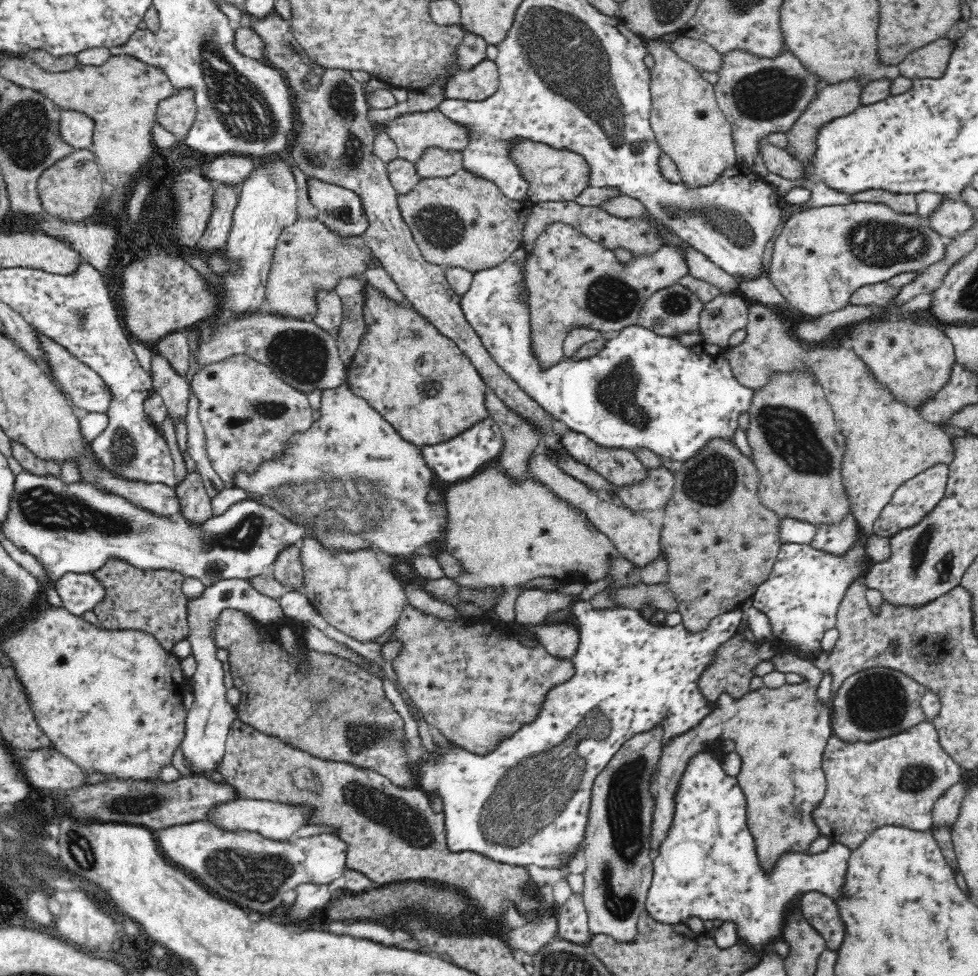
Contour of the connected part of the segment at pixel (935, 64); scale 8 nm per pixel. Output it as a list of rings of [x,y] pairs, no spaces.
[[[944,37],[917,48],[897,64],[899,73],[911,79],[933,80],[941,77],[955,49],[954,44],[955,41]]]

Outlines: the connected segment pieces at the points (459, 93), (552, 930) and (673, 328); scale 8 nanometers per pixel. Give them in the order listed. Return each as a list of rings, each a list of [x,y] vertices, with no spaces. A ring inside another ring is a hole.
[[[484,59],[476,66],[454,73],[446,82],[446,99],[480,102],[493,96],[498,89],[499,72],[495,61]]]
[[[545,912],[543,918],[535,918],[539,913],[531,916],[534,918],[535,924],[527,923],[522,927],[509,930],[506,942],[514,953],[521,951],[534,956],[546,943],[553,940],[557,932],[557,914]]]
[[[676,283],[650,296],[637,325],[669,338],[687,333],[700,334],[700,314],[705,310],[704,306],[690,289]]]

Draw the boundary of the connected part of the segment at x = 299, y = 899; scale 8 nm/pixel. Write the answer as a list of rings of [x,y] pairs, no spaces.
[[[298,884],[295,892],[290,918],[308,918],[326,906],[331,897],[327,885]]]

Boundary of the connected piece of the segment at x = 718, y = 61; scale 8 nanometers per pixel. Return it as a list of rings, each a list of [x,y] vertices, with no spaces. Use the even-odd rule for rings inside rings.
[[[678,35],[669,48],[700,71],[718,72],[723,63],[722,55],[700,39]]]

